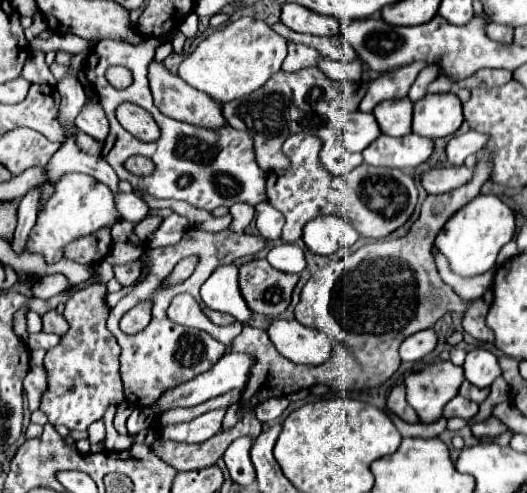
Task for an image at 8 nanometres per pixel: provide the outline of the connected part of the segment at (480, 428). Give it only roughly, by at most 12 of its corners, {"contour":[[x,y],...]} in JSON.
{"contour":[[498,418],[472,424],[472,434],[480,438],[496,438],[508,430]]}

